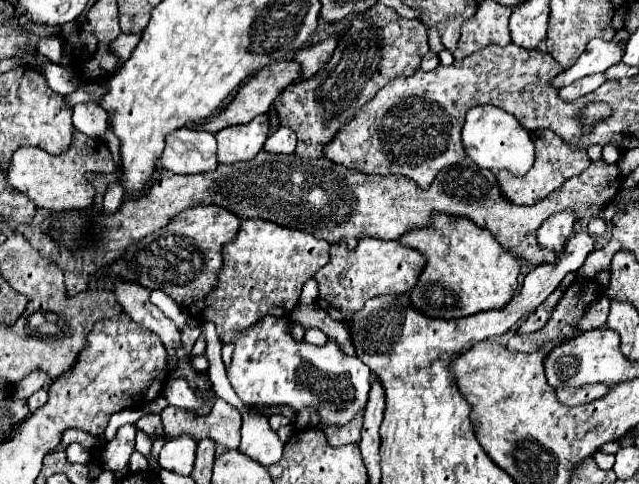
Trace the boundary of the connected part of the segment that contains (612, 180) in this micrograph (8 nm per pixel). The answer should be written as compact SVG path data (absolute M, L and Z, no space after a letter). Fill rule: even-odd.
M261 150L251 162L245 164L219 164L217 170L205 174L173 174L159 178L147 194L125 200L113 216L101 212L97 236L101 236L103 248L83 248L81 252L77 252L77 256L73 256L65 252L65 248L57 248L53 240L49 240L49 236L45 234L47 220L35 228L23 226L17 230L43 258L53 260L63 270L68 296L85 292L99 270L113 264L117 256L121 256L131 244L137 244L145 236L165 228L183 210L209 204L223 206L239 218L265 218L281 226L305 228L313 236L331 244L339 242L341 238L347 242L349 248L357 244L355 240L361 234L369 234L381 240L397 240L413 226L429 226L431 212L439 210L473 220L477 226L487 228L507 252L533 266L539 266L543 264L543 260L539 260L539 244L535 240L535 232L549 216L563 210L573 210L575 220L597 218L615 198L619 188L621 174L617 164L597 160L591 162L591 166L583 174L569 178L557 192L553 192L553 196L533 206L523 206L507 200L497 184L495 174L491 170L481 170L469 158L455 166L443 168L441 172L437 172L433 184L421 190L413 180L401 174L371 176L363 172L353 172L341 164L333 164L327 158L301 160L295 154L267 154L265 150Z

